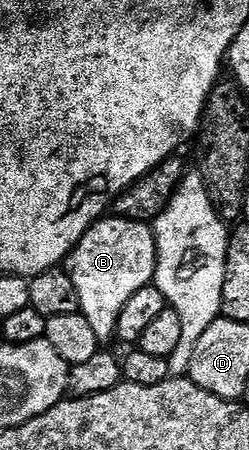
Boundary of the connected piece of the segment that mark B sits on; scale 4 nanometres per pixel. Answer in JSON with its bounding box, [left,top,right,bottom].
[63,215,157,342]

